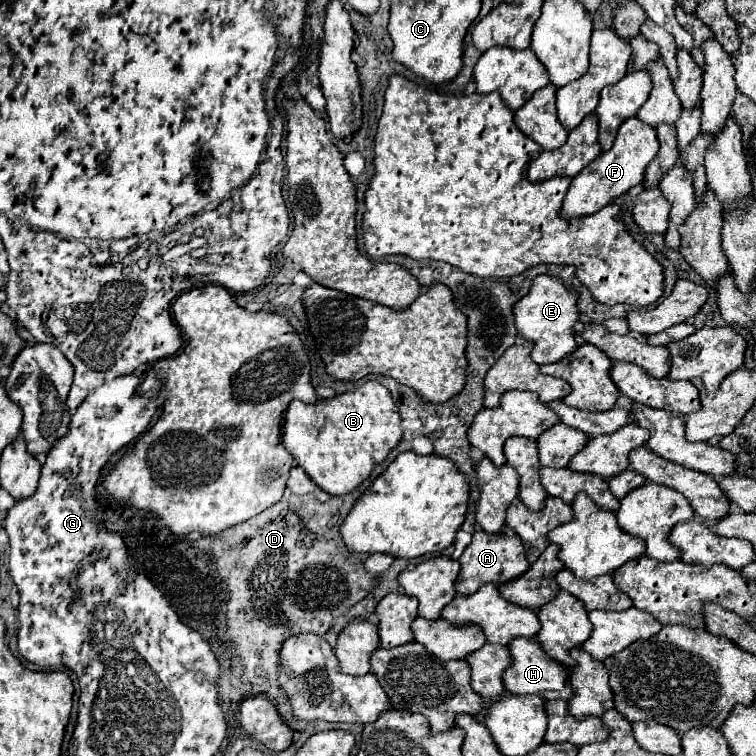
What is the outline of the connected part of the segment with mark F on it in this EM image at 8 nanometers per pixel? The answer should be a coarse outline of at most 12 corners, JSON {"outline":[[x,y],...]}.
{"outline":[[638,117],[618,129],[570,183],[562,213],[584,217],[644,179],[656,131]]}

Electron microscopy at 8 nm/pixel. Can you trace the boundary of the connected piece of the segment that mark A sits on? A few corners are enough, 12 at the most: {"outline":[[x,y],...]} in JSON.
{"outline":[[476,531],[460,557],[456,591],[508,583],[528,571],[512,531]]}

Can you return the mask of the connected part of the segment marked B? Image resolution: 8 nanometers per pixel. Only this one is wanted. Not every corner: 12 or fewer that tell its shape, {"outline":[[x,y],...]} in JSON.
{"outline":[[378,381],[292,401],[282,443],[328,495],[352,493],[404,437]]}

